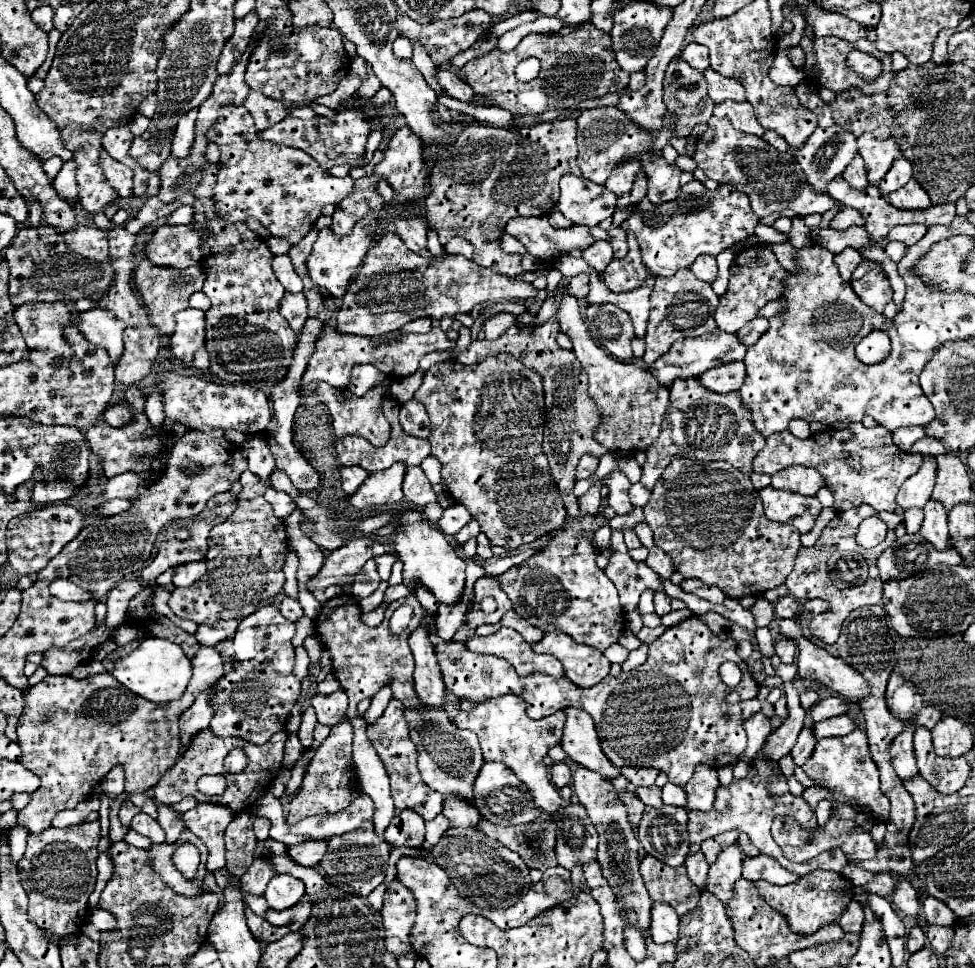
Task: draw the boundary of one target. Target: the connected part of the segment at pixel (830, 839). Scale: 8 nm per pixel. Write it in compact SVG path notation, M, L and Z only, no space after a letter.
M831 812L829 822L827 822L823 828L819 826L819 828L813 830L813 832L801 828L801 824L795 822L791 816L777 816L777 818L773 820L771 832L773 832L775 842L781 846L783 854L785 854L789 860L793 860L793 862L805 862L805 860L817 856L819 852L831 850L831 848L835 848L835 846L847 846L847 848L845 848L847 858L853 860L853 862L855 862L855 860L871 860L871 858L875 858L875 854L877 854L877 846L875 846L875 842L871 840L869 832L867 832L863 826L859 826L855 820L837 818L833 812Z

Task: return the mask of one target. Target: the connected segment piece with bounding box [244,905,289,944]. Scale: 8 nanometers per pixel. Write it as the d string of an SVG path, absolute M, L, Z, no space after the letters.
M244 905L244 912L247 914L247 926L249 926L249 930L251 930L253 936L255 936L257 940L261 940L261 942L267 942L267 944L269 944L269 942L281 940L283 936L289 934L289 930L285 930L285 926L279 928L279 926L269 924L265 918L255 916L249 906Z

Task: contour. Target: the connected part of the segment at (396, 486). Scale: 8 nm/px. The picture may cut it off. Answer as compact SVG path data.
M397 462L387 470L373 472L365 478L365 482L357 488L355 494L349 496L349 504L353 508L369 508L369 506L381 506L381 504L395 504L403 500L403 482L405 464Z

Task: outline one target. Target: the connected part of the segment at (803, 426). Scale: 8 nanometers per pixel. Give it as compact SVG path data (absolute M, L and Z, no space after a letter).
M793 420L789 422L789 430L797 436L797 438L809 438L811 432L809 432L809 424L805 420Z

